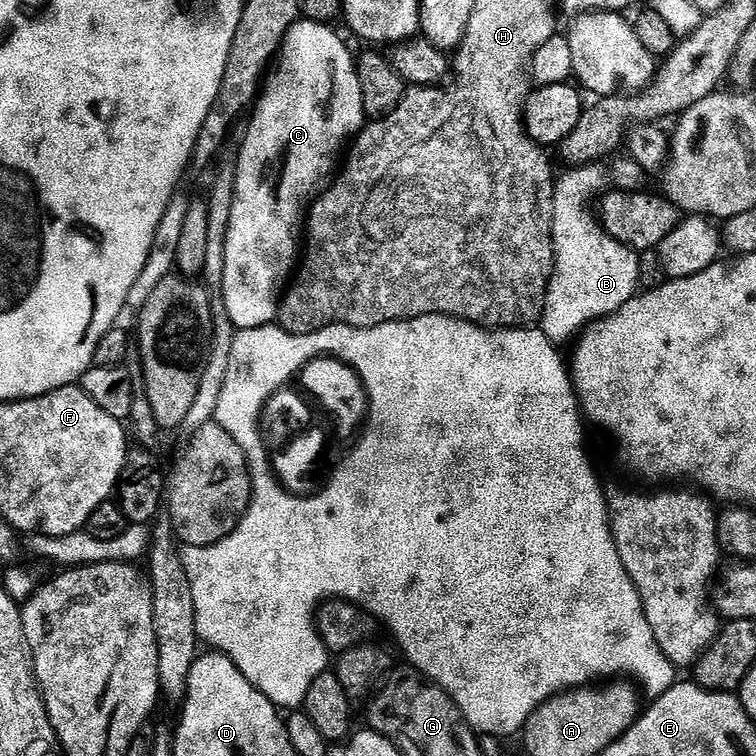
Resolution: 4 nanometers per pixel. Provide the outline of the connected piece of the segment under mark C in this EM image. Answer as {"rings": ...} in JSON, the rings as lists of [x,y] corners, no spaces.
{"rings":[[[307,18],[292,28],[290,38],[282,45],[284,62],[280,68],[284,72],[274,73],[272,80],[276,84],[263,89],[255,109],[256,116],[238,153],[236,197],[226,234],[224,274],[226,309],[237,330],[245,326],[265,328],[279,317],[281,299],[302,256],[306,217],[326,181],[337,171],[336,155],[340,147],[359,136],[366,124],[356,60],[334,29]]]}

